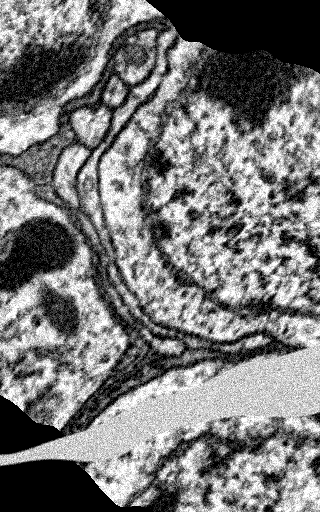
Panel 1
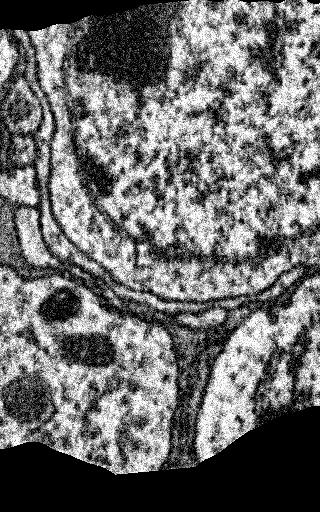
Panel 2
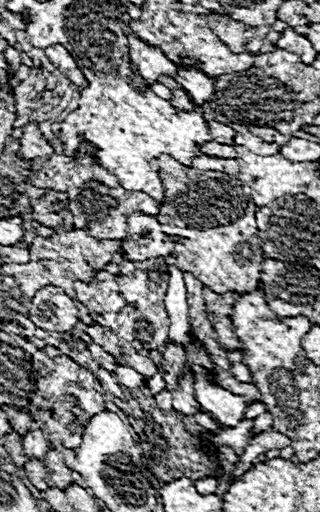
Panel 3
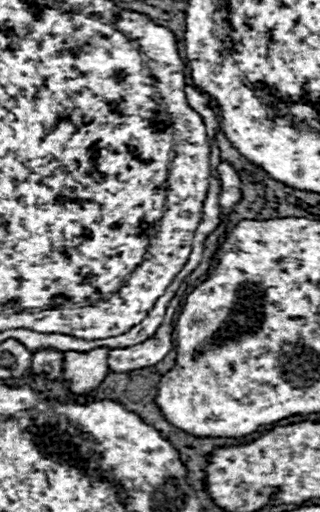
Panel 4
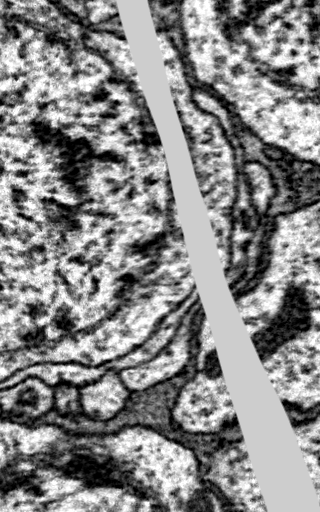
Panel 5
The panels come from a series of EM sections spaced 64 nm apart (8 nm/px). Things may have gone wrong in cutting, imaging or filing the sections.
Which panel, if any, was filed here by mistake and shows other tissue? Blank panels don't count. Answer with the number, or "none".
3

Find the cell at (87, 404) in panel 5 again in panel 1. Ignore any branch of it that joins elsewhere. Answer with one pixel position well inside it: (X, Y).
(90, 122)

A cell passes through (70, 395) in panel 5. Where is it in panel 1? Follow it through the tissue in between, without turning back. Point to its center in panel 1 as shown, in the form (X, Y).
(112, 92)

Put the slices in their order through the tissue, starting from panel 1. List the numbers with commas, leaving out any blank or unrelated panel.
1, 2, 4, 5

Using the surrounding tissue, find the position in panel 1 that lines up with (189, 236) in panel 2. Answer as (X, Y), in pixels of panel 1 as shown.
(198, 269)

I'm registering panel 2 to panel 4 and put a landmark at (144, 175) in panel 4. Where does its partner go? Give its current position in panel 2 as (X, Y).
(208, 236)

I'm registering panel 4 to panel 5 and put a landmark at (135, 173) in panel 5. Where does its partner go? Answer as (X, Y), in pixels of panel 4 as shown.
(142, 156)

